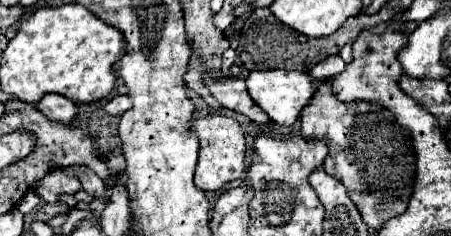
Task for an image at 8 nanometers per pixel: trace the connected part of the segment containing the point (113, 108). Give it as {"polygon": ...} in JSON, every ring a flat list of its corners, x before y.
{"polygon":[[113,96,111,100,105,102,105,108,103,110,107,114,121,114,127,108,131,108,131,102,127,100,127,96]]}

